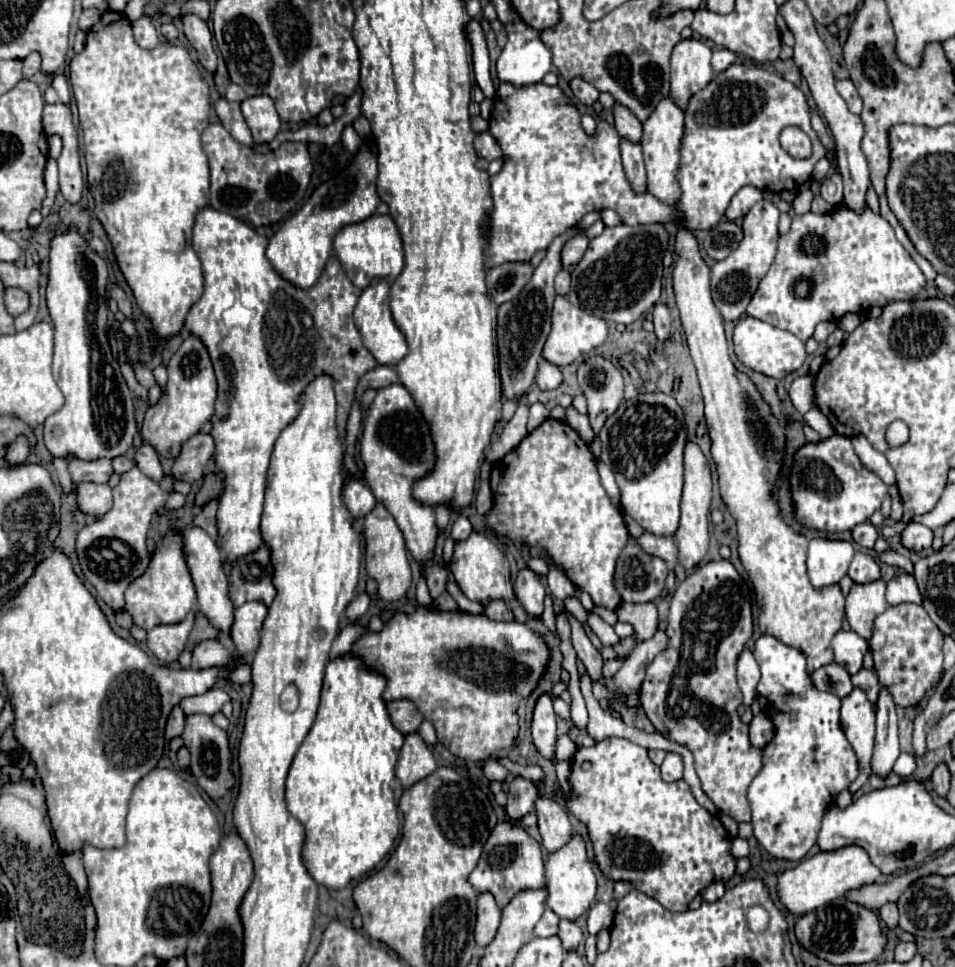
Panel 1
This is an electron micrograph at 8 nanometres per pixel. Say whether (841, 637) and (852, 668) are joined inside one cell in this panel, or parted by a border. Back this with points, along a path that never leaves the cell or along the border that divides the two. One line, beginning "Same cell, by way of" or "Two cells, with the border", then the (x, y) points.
Same cell, by way of (853, 667)

